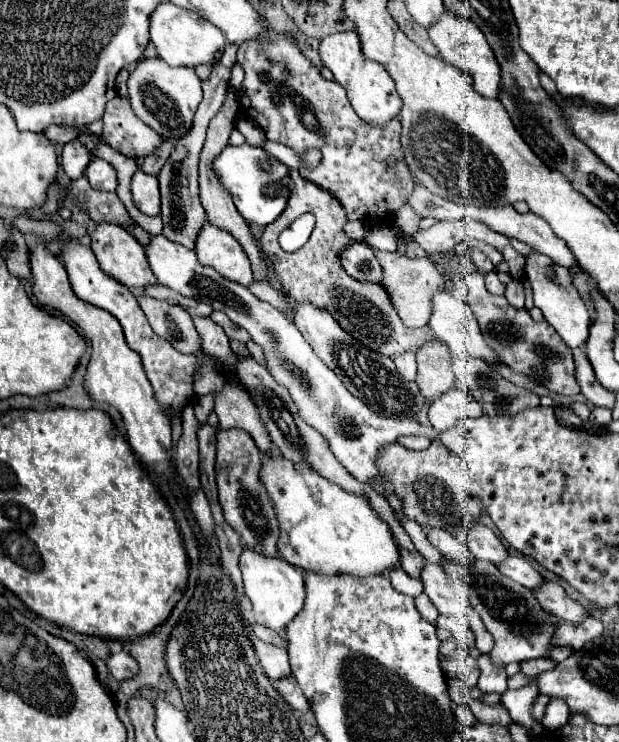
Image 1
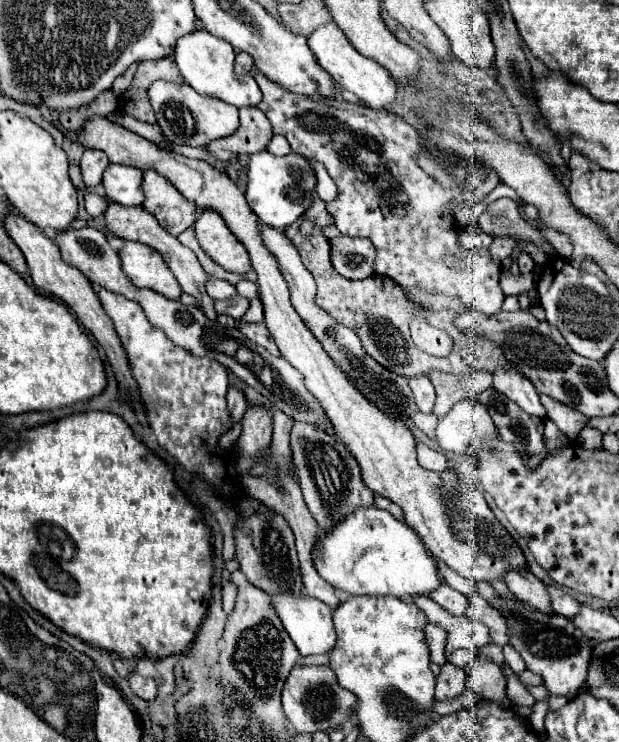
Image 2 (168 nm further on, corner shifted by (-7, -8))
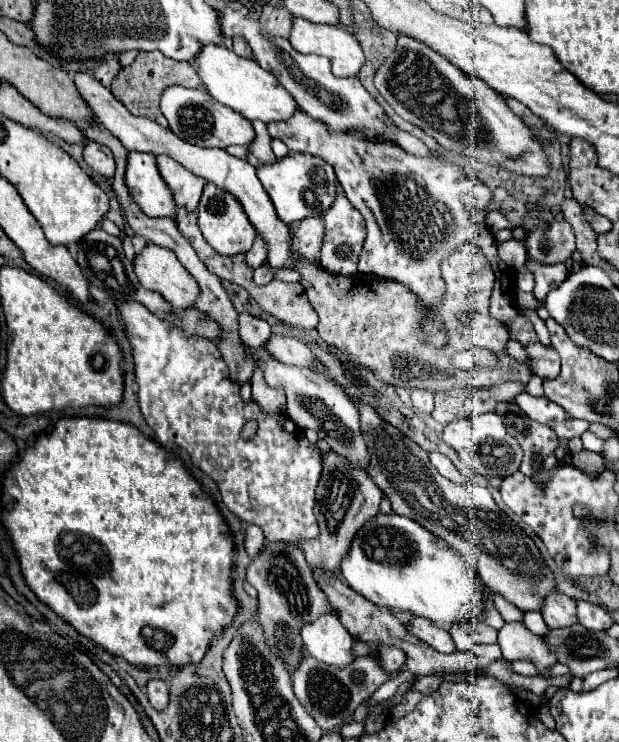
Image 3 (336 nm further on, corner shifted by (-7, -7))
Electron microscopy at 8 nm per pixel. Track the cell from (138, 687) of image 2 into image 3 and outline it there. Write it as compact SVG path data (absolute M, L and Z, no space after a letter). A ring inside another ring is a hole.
M152 679L148 685L146 685L146 697L148 701L152 703L154 709L162 711L166 705L168 705L168 685L160 679Z

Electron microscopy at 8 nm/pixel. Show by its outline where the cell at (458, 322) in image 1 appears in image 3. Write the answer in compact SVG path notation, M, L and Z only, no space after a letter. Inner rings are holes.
M520 393L514 397L514 403L536 423L550 425L558 437L566 437L566 439L580 437L590 427L590 423L582 419L568 421L566 411L560 405L548 401L546 397L538 399L538 397L532 397L530 393Z

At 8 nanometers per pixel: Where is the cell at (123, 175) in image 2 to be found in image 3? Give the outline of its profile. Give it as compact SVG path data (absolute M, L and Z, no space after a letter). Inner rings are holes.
M128 153L124 181L126 181L130 197L138 203L138 207L148 217L172 217L174 219L172 193L168 191L166 183L160 181L154 155Z

